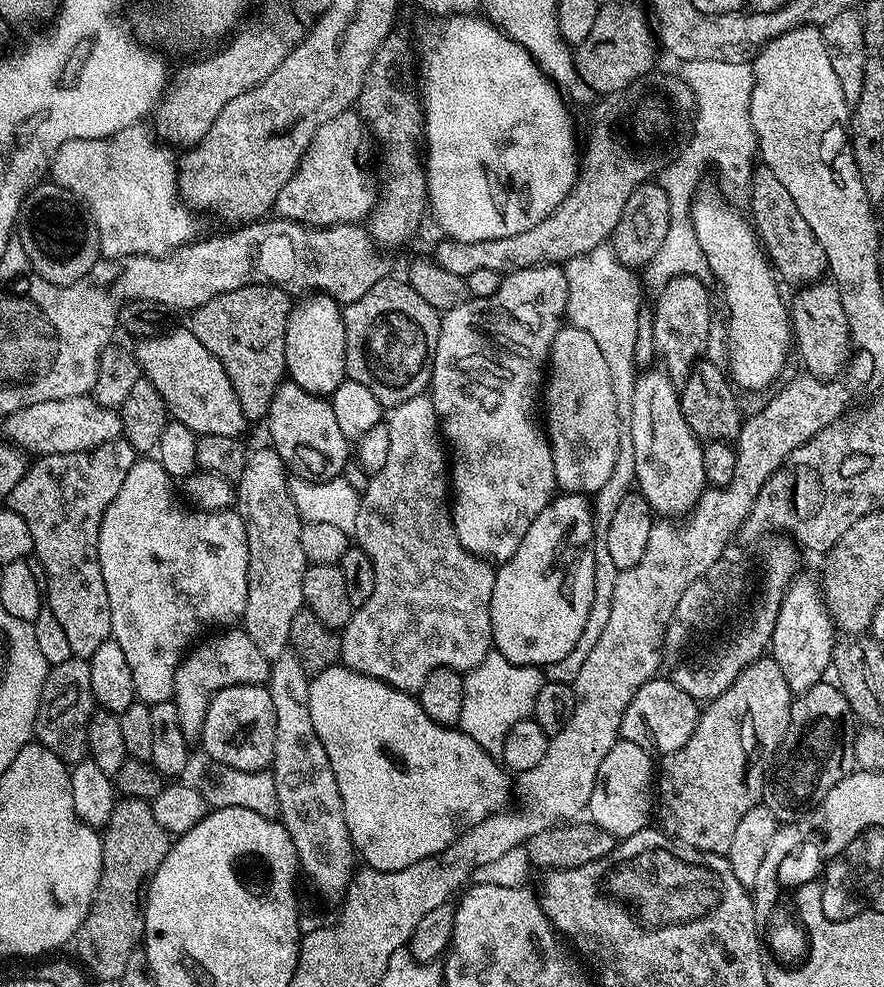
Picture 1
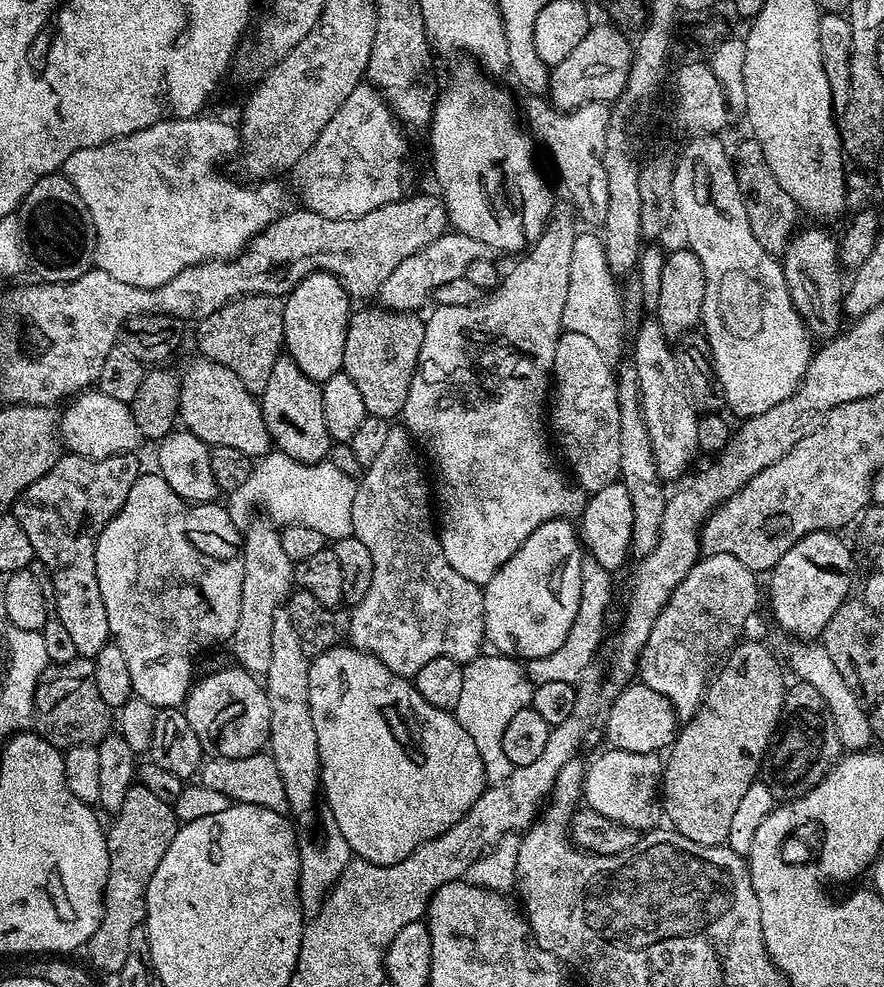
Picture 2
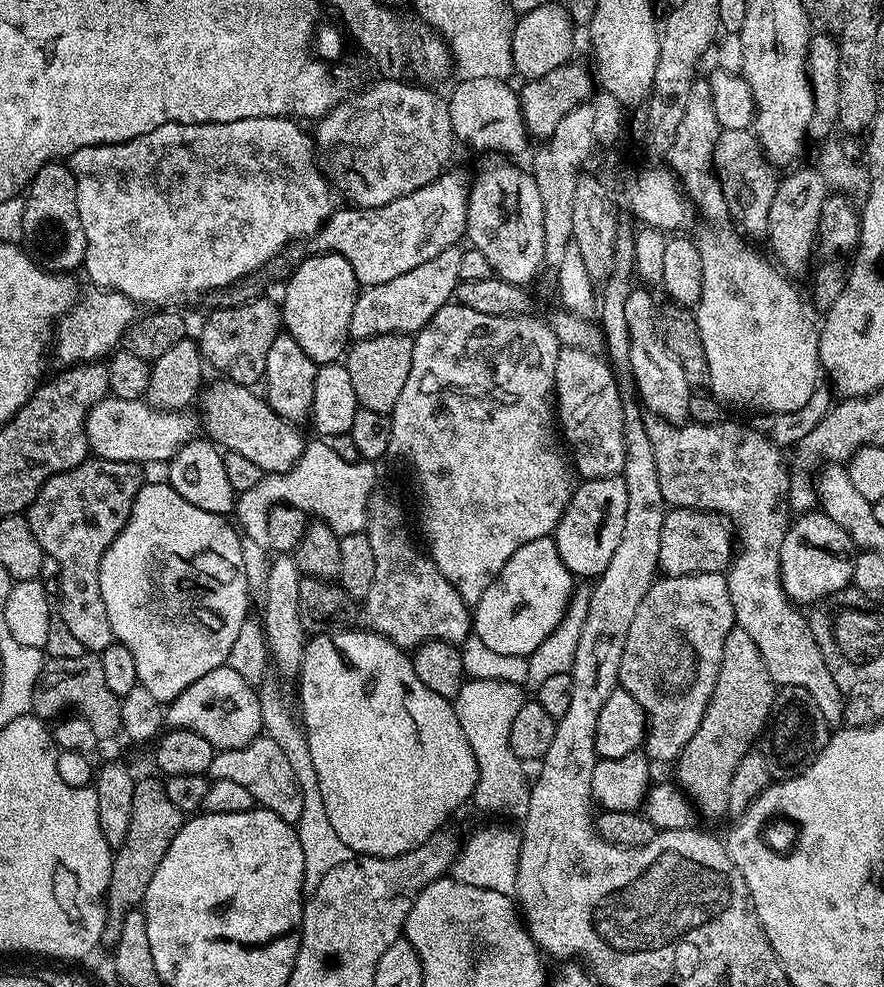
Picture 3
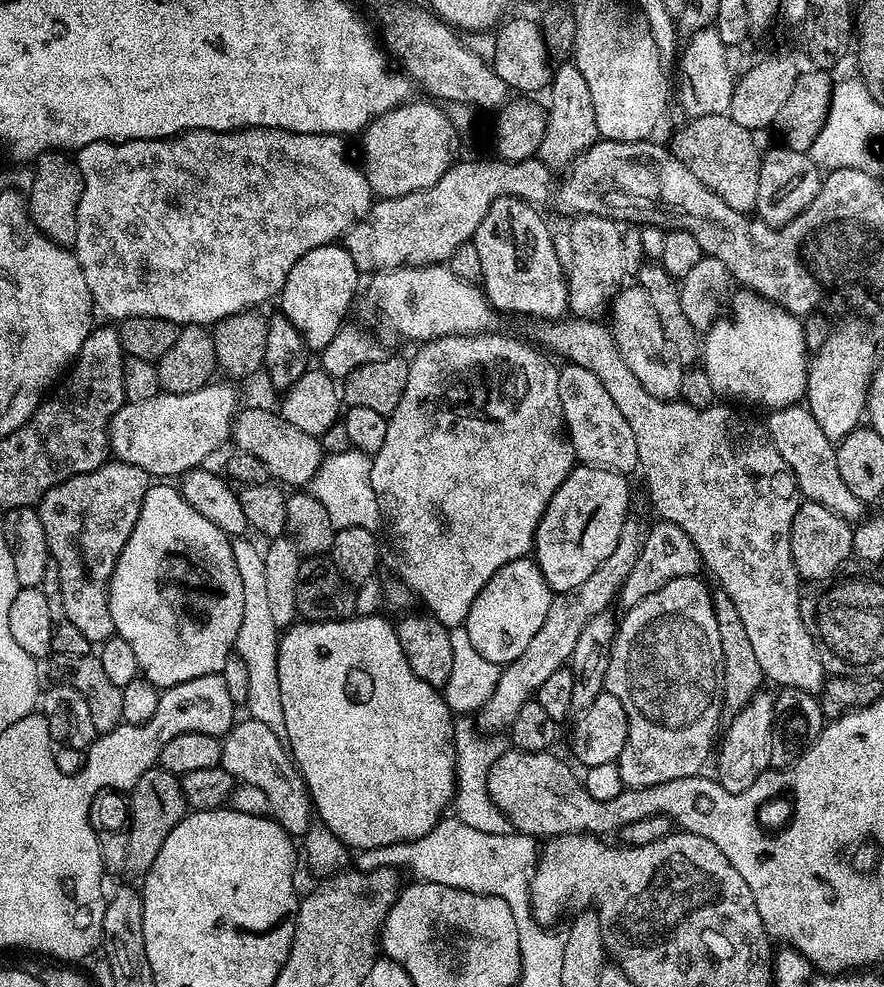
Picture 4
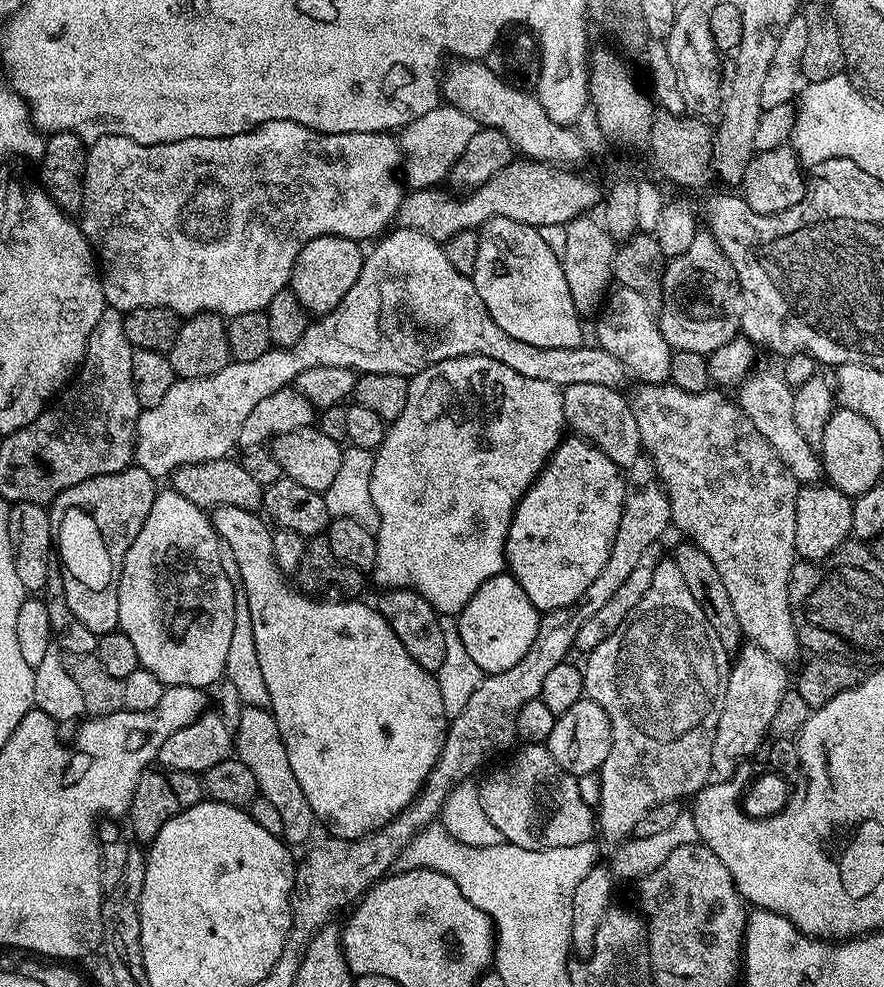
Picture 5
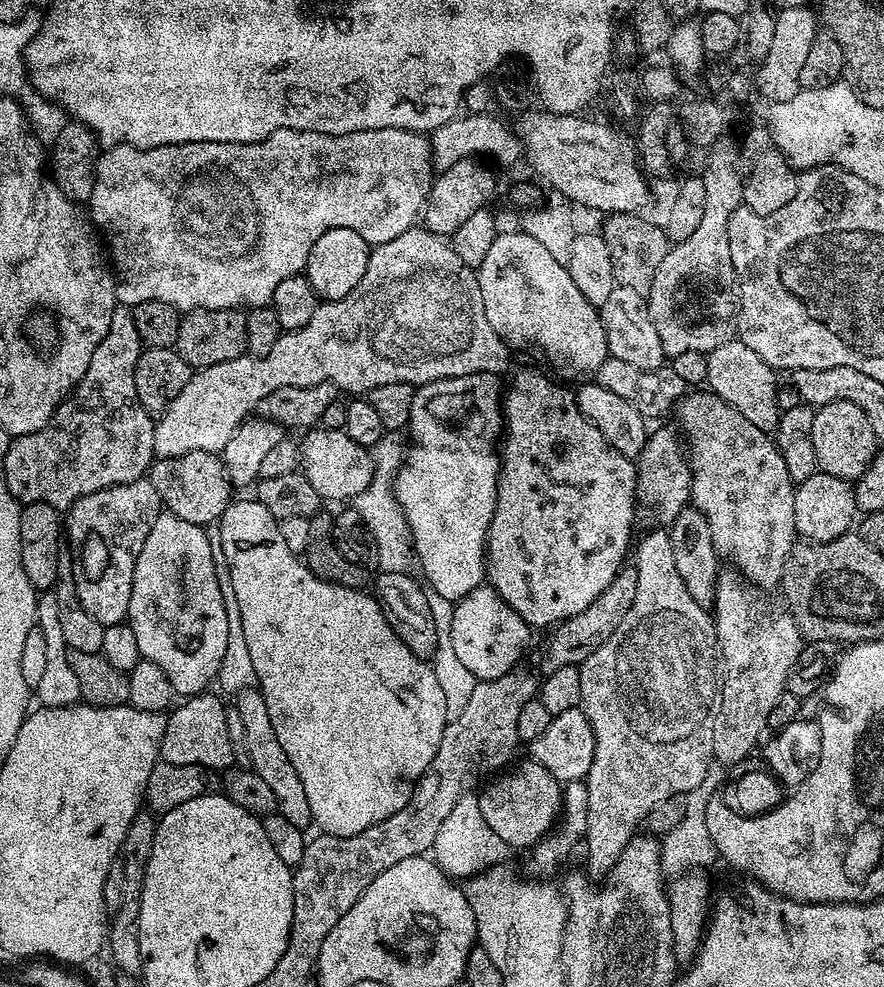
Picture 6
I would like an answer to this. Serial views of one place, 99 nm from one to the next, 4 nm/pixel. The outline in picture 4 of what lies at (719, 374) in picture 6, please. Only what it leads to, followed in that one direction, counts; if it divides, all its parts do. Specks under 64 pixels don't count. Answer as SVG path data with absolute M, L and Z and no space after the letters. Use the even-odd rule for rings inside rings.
M792 404L788 408L777 408L767 413L766 431L774 442L778 454L782 454L782 462L790 466L796 479L799 495L805 501L826 506L826 510L834 510L844 520L856 522L865 515L865 501L854 498L853 492L842 482L842 474L838 474L838 458L836 444L822 434L822 428L807 407Z

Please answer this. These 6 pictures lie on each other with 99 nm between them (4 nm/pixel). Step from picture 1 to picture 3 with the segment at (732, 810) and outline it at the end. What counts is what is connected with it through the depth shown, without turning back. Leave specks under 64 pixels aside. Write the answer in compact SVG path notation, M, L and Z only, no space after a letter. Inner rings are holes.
M738 626L726 634L726 642L722 650L722 662L718 666L718 682L714 682L714 694L710 694L710 702L706 706L706 714L702 714L702 722L698 722L698 730L694 730L694 738L686 744L682 754L674 762L676 768L675 783L681 792L687 794L693 805L700 808L708 816L724 816L728 811L728 791L730 778L734 778L734 770L738 770L738 762L753 747L752 744L761 739L765 731L768 717L772 715L774 698L778 686L770 678L770 670L766 670L766 662L762 662L762 654L758 654L758 646L754 646L754 638L746 634Z

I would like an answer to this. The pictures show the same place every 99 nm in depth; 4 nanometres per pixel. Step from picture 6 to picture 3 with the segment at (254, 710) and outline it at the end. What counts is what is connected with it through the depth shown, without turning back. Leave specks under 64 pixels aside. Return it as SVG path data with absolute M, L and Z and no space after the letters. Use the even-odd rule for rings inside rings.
M265 734L255 736L249 744L238 746L234 750L217 751L212 757L207 775L212 780L238 782L244 789L250 790L259 807L278 814L278 818L290 825L295 825L302 813L302 793L293 770L290 770L289 759L282 754L278 743Z

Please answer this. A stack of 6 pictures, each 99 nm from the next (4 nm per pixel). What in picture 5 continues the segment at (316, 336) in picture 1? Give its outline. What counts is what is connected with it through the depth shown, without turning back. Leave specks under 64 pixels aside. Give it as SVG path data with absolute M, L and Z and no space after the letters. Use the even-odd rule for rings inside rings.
M323 236L314 238L302 246L302 254L292 267L290 287L292 293L302 302L302 306L313 317L325 316L346 294L350 294L350 286L358 282L358 274L364 265L365 249L357 241L341 236Z

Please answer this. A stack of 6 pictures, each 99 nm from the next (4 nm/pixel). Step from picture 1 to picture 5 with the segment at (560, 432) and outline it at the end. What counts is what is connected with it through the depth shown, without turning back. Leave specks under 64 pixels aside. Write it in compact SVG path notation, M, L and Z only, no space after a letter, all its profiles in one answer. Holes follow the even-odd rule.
M574 382L562 391L564 393L564 419L567 427L575 435L589 440L621 470L627 470L642 455L638 422L634 422L632 405L629 397L623 396L623 391L610 386L594 386L591 382Z

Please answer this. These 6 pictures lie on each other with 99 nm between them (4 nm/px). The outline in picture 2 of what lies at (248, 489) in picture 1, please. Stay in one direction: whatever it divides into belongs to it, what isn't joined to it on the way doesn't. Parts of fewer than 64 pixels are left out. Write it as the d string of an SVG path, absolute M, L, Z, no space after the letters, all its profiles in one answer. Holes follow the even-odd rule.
M271 523L248 524L242 536L244 573L242 574L242 607L238 610L238 626L230 641L235 663L257 678L267 676L270 670L271 637L274 614L294 591L294 561L282 550L282 538Z

